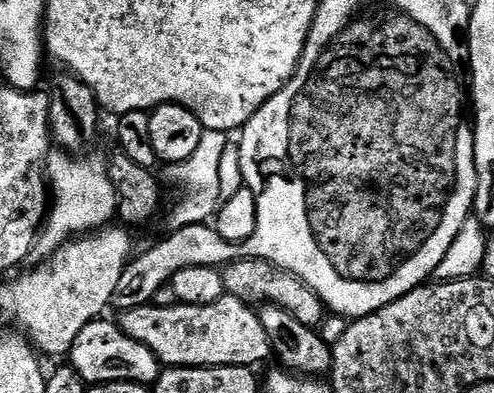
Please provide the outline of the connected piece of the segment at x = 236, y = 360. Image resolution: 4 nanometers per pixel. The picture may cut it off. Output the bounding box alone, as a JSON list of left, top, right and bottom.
[117,293,273,368]

